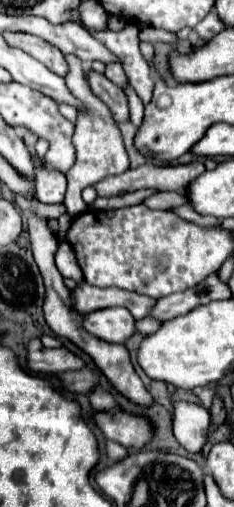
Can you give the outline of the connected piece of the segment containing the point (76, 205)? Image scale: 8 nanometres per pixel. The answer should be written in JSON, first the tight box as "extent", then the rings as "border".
{"extent":[64,54,129,216],"border":[[[73,54],[65,56],[67,64],[69,64],[69,74],[67,74],[67,86],[69,90],[85,104],[85,112],[79,112],[77,124],[75,124],[75,136],[73,136],[73,144],[77,150],[77,162],[75,166],[65,174],[67,178],[67,191],[64,202],[68,214],[75,216],[81,212],[85,212],[87,204],[83,202],[81,194],[87,186],[93,186],[93,182],[99,182],[101,178],[113,176],[113,174],[123,174],[129,168],[129,158],[121,140],[121,132],[117,128],[117,124],[113,122],[113,118],[109,116],[109,108],[105,104],[101,104],[93,92],[89,90],[89,84],[83,76],[81,70],[81,60]]]}

